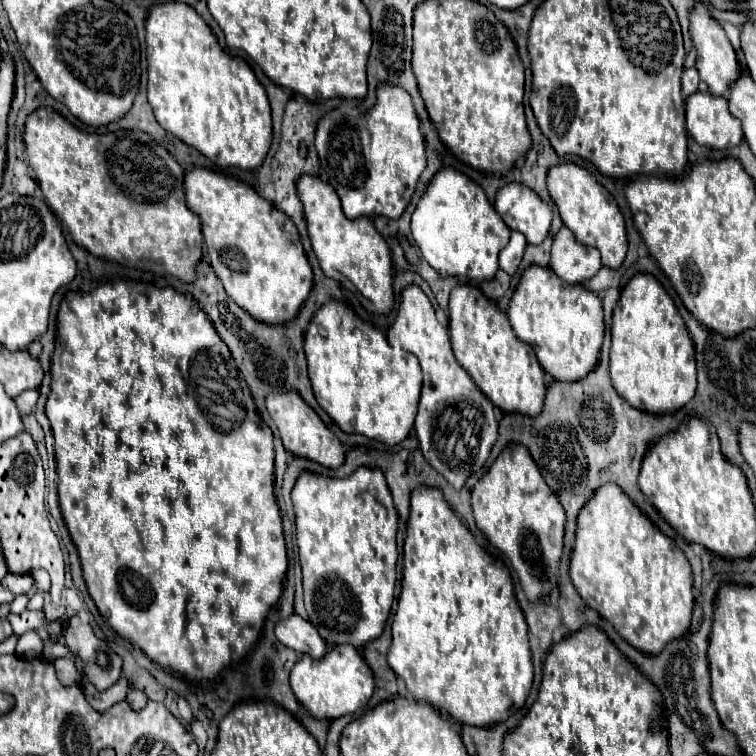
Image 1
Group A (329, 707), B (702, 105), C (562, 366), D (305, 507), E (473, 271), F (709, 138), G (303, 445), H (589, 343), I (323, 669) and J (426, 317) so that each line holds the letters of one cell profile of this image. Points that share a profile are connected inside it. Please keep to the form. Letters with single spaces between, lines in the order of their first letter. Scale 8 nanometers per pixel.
A I
B F
C H
D
E
G
J

